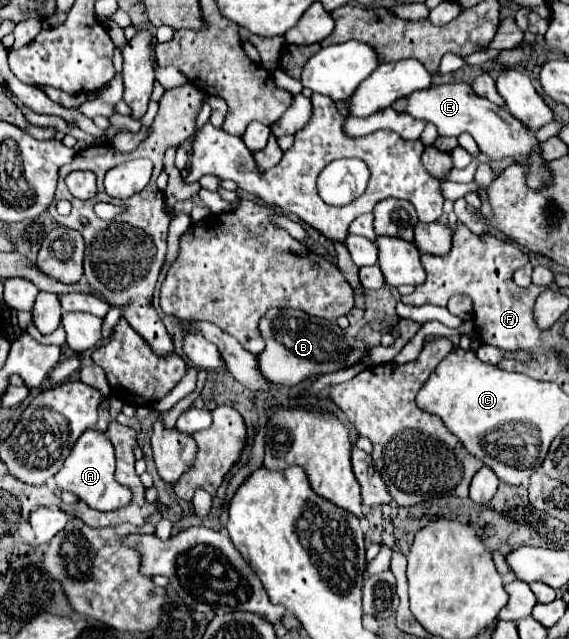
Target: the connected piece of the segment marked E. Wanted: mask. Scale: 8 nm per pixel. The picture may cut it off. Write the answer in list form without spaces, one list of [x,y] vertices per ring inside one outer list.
[[[451,83],[451,85],[439,85],[439,87],[417,91],[405,99],[397,99],[393,109],[435,123],[441,137],[459,137],[461,133],[471,133],[479,149],[487,153],[493,161],[503,157],[521,157],[521,163],[529,165],[527,183],[531,189],[543,187],[543,183],[549,179],[545,161],[539,155],[539,143],[535,139],[535,133],[529,131],[523,123],[519,123],[513,115],[509,115],[509,111],[503,111],[503,107],[497,107],[491,101],[477,97],[471,85],[467,83]]]

